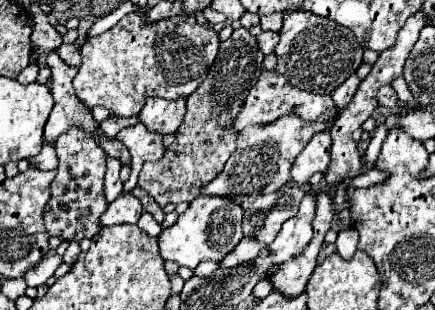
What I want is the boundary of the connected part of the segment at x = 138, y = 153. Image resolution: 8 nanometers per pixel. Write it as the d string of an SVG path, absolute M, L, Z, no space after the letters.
M141 123L121 129L117 133L117 139L131 153L132 169L129 179L123 185L122 194L130 193L137 186L141 165L147 161L159 161L165 153L165 147L161 143L161 135L147 131Z

